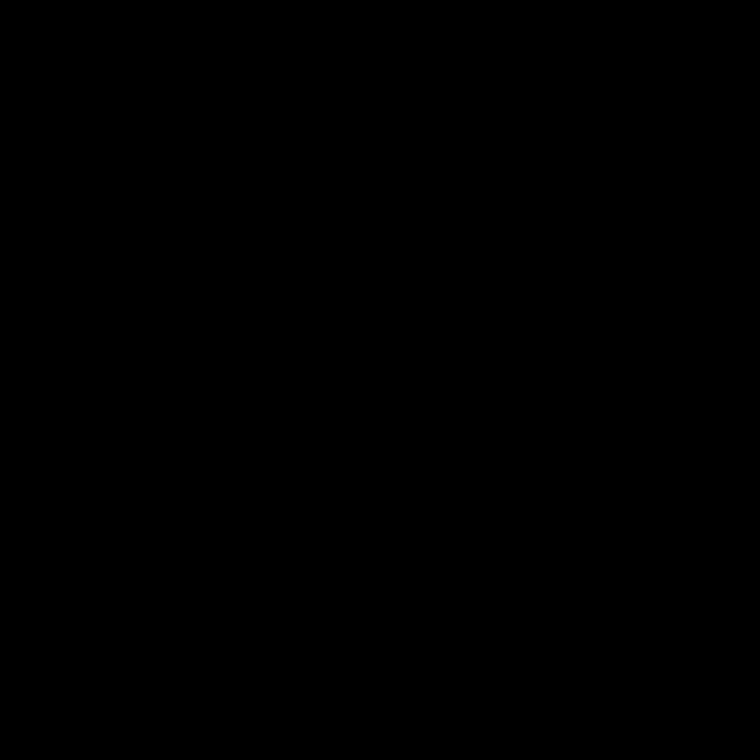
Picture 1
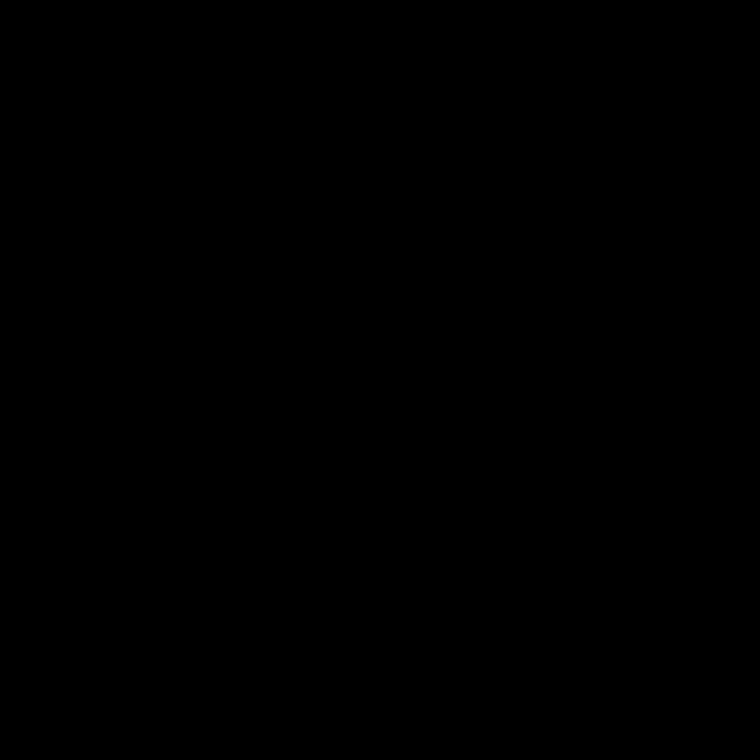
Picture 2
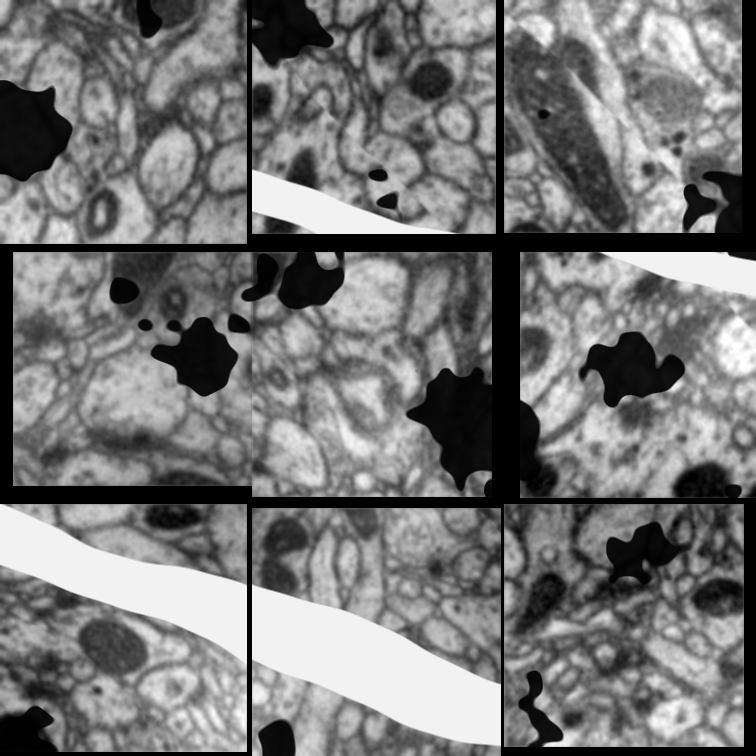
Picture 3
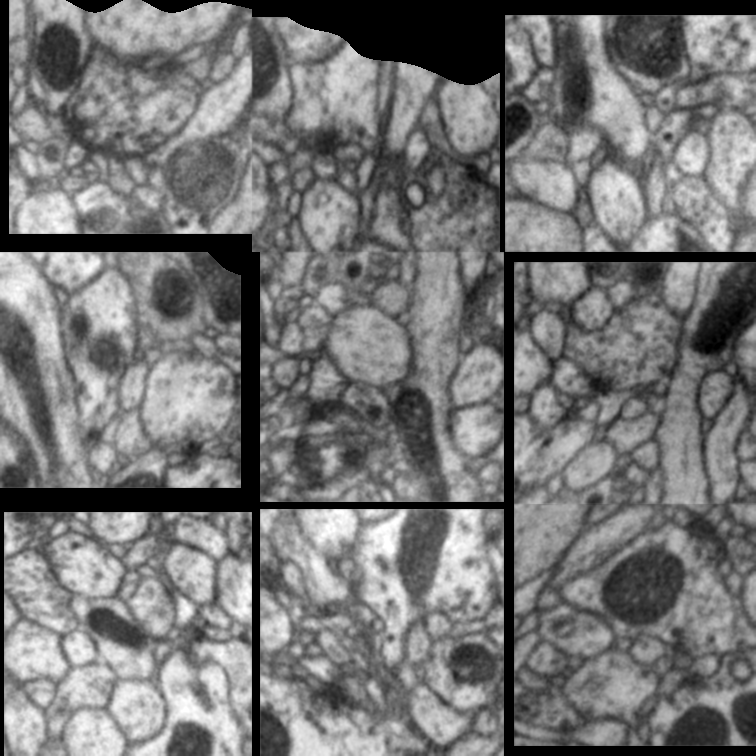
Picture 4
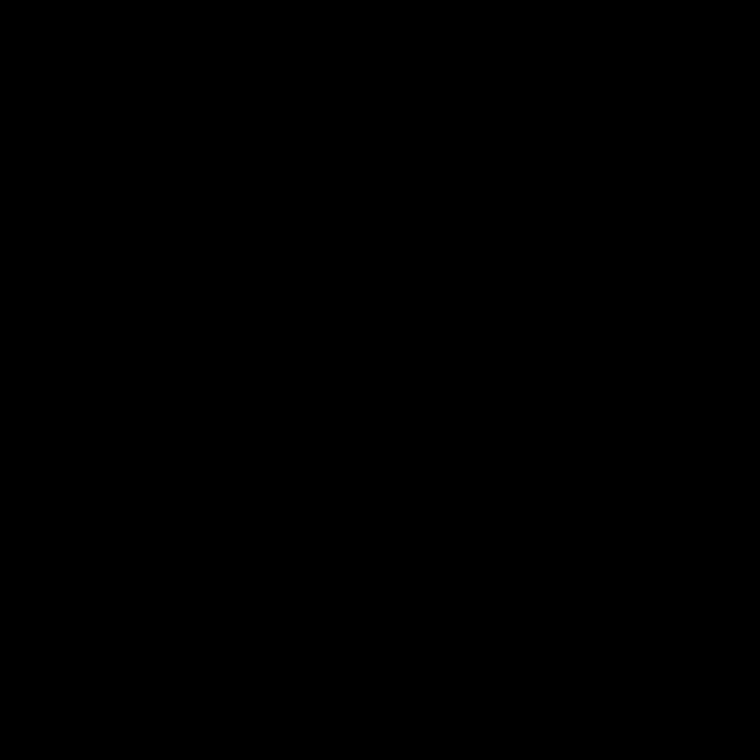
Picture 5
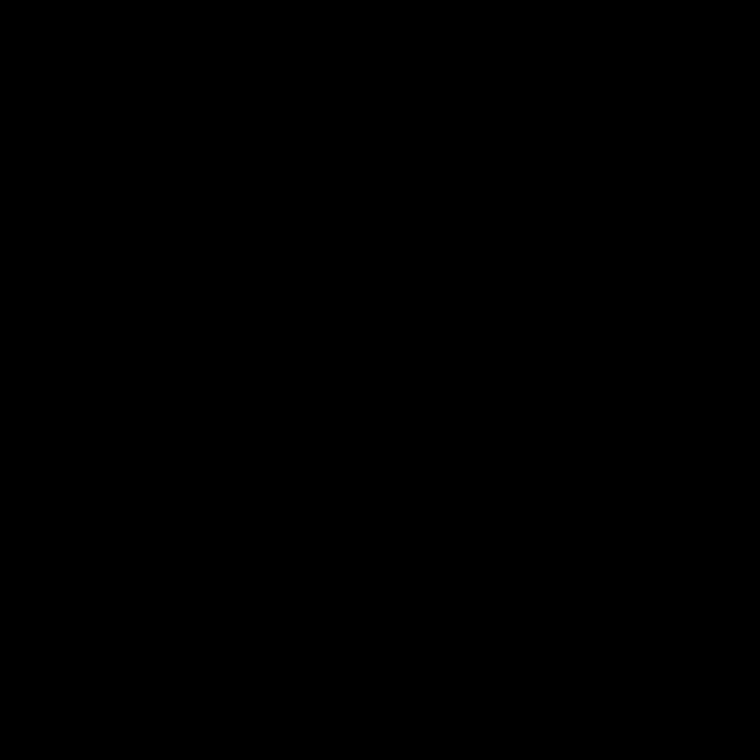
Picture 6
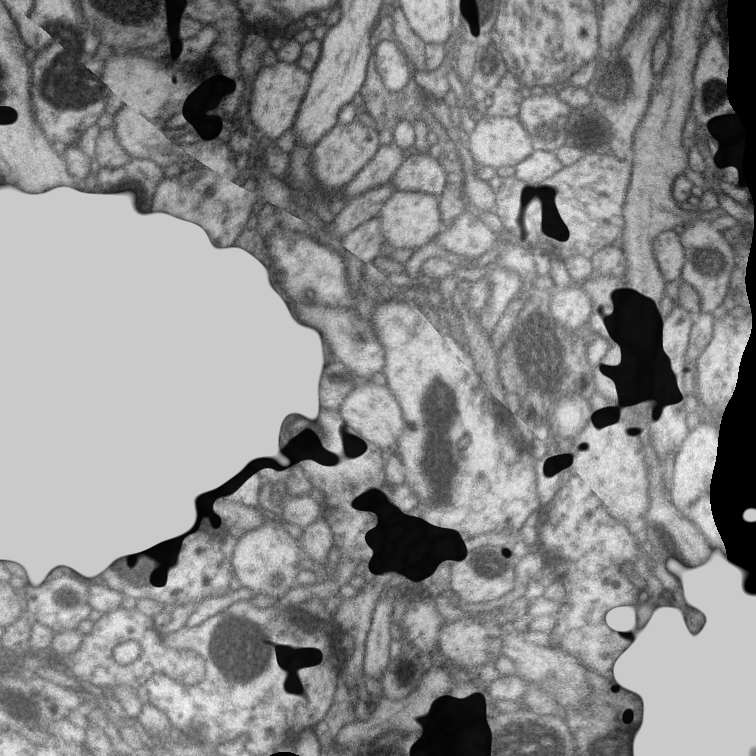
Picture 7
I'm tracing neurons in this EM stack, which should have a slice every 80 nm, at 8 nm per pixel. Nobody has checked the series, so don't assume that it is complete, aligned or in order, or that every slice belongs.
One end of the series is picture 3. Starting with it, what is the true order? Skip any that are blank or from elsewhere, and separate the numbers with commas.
3, 4, 7

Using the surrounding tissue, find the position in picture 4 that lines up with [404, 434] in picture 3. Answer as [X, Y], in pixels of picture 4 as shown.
[428, 222]

